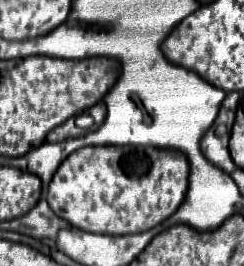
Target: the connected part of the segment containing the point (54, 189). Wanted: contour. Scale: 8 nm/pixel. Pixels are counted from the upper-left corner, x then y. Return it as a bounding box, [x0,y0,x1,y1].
[47,146,189,234]

